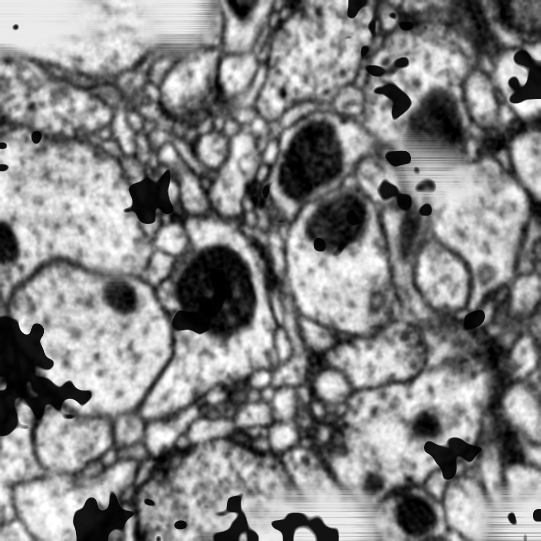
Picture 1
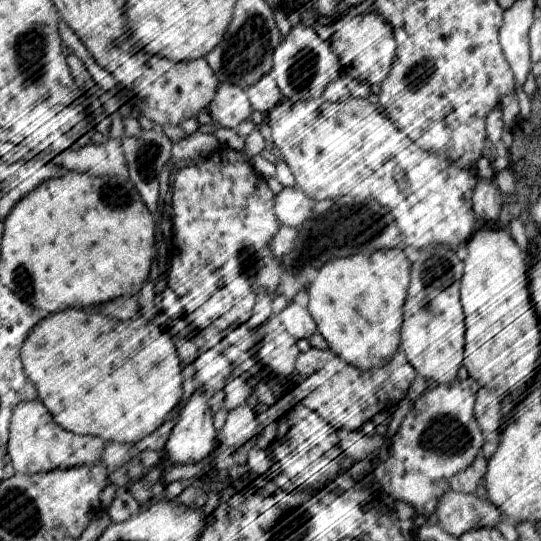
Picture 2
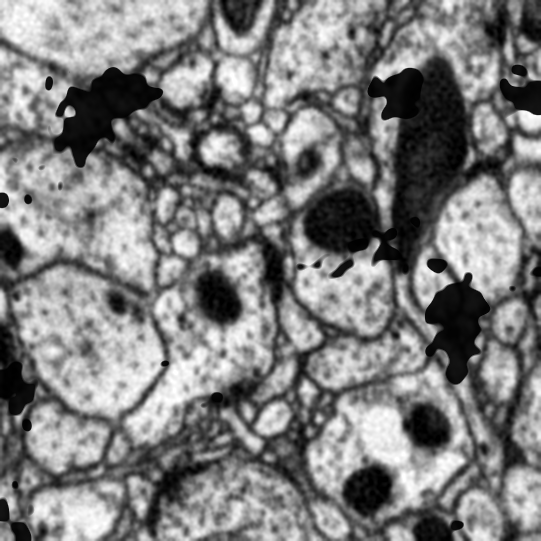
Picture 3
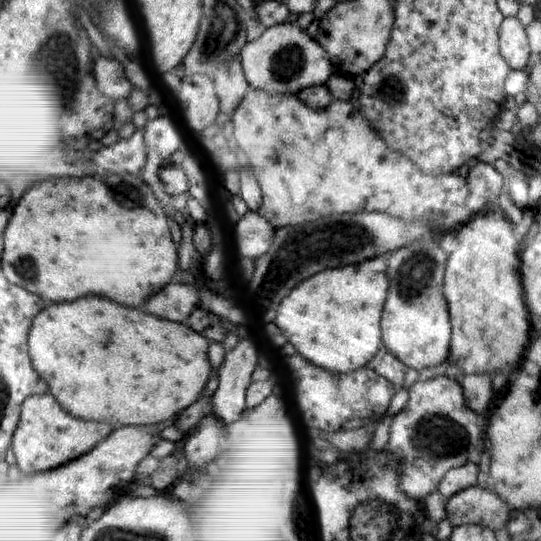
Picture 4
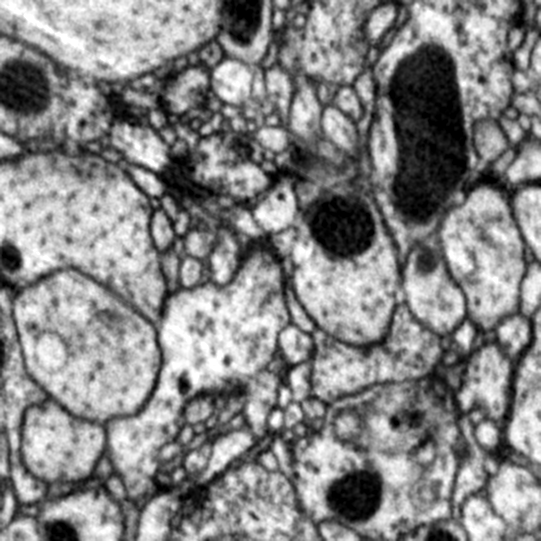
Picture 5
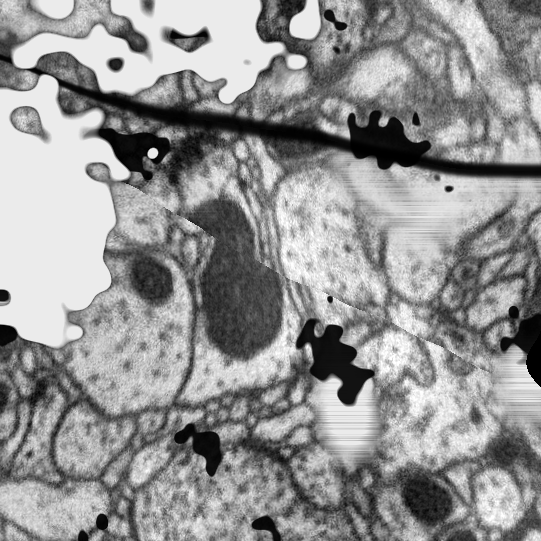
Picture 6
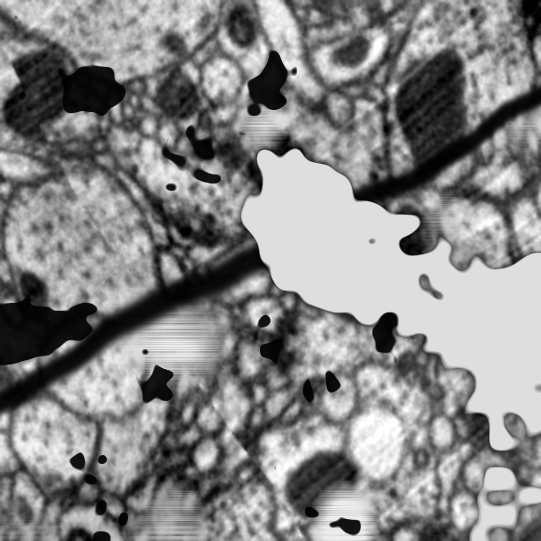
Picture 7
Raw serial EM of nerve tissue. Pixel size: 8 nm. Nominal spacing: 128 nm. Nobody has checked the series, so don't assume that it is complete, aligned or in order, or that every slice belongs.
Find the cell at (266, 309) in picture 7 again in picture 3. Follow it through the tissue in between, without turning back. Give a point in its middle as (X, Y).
(305, 333)

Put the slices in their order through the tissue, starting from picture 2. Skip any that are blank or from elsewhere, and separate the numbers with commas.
2, 4, 7, 5, 3, 1, 6

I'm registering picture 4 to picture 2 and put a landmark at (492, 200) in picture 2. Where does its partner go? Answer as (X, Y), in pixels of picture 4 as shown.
(489, 192)

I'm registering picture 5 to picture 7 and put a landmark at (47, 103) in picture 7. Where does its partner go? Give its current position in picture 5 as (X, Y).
(41, 100)

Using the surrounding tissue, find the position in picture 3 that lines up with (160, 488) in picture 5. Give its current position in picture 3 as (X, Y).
(160, 488)

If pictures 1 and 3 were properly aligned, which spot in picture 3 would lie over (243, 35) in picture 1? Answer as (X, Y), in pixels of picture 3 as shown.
(240, 32)

